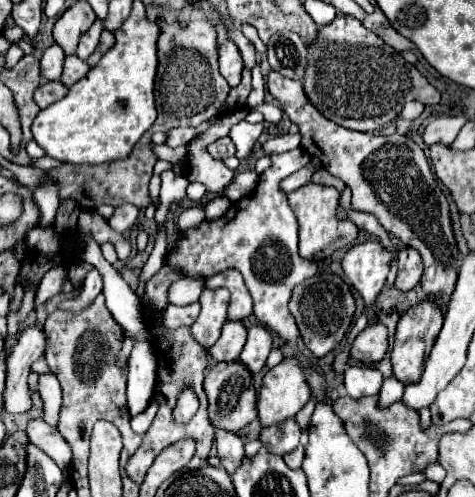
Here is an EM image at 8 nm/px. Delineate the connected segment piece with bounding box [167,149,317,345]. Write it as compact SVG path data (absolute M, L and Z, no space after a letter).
M293 149L293 151L287 151L287 153L275 153L275 155L271 155L271 167L269 167L265 173L259 175L259 183L257 183L257 187L255 187L253 193L249 193L247 197L243 197L243 199L231 203L231 207L227 209L227 213L225 213L221 219L217 219L217 221L203 221L203 225L199 225L199 227L195 227L195 229L189 229L189 231L183 231L181 237L179 237L179 241L177 241L177 249L167 255L167 263L169 263L173 269L181 271L185 277L203 277L203 279L207 279L207 277L211 277L211 275L215 275L215 273L219 273L219 271L223 271L223 269L229 269L229 267L241 271L241 275L243 275L243 279L245 279L245 285L247 285L247 289L249 289L249 293L251 293L251 297L253 297L255 309L257 309L257 321L259 321L261 325L267 325L269 329L277 331L277 333L279 333L283 339L287 339L291 345L297 345L299 331L297 331L297 325L295 325L295 319L293 319L291 311L287 309L287 303L289 303L289 299L291 299L293 289L295 289L297 285L301 285L305 279L309 279L309 277L313 277L313 275L317 273L317 265L311 263L311 261L303 261L303 259L299 257L299 253L297 253L297 229L299 229L299 227L297 227L297 221L295 221L295 213L293 213L293 209L289 207L287 199L275 199L275 193L281 191L279 183L281 183L287 175L295 173L295 171L299 171L299 169L303 169L303 167L307 167L309 161L311 161L311 155L307 155L305 149Z

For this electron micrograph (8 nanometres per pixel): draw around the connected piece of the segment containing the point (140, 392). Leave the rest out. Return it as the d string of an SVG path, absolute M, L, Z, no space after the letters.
M141 341L129 355L129 383L127 383L127 407L131 417L143 413L153 399L155 387L155 353L149 341Z

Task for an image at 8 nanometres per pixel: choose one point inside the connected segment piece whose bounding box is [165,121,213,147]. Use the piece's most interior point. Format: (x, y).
(175, 137)

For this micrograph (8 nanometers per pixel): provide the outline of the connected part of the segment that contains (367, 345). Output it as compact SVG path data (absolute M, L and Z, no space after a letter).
M381 323L367 325L353 341L351 357L361 363L377 363L387 353L387 327Z

